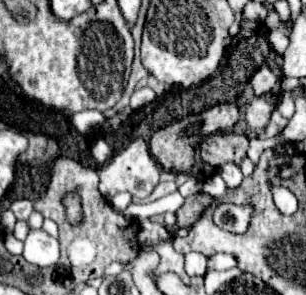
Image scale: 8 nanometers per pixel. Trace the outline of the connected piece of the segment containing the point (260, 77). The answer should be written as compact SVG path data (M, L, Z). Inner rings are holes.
M259 67L253 73L253 79L249 79L249 85L257 97L267 95L275 87L275 83L277 83L277 77L273 75L273 71L269 67Z

